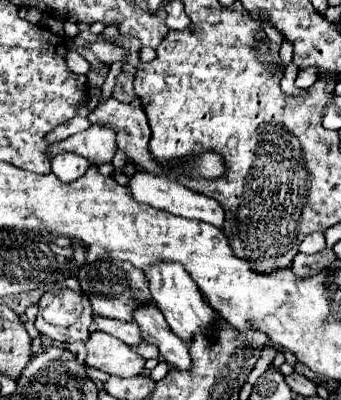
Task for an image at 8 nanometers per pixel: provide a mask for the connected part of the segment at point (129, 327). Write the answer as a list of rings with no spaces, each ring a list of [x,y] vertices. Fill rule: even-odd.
[[[94,317],[94,321],[96,321],[98,331],[114,335],[120,341],[124,341],[126,345],[138,345],[138,343],[142,343],[142,339],[138,337],[138,325],[134,325],[134,321],[124,323],[124,321],[106,319],[106,317]]]

